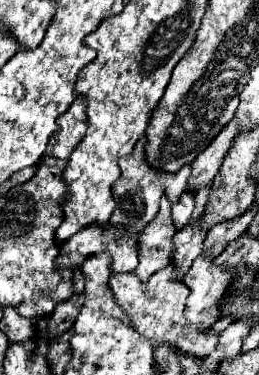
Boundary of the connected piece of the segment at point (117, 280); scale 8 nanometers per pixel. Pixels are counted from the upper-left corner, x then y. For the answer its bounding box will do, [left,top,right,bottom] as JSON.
[109,262,219,358]

